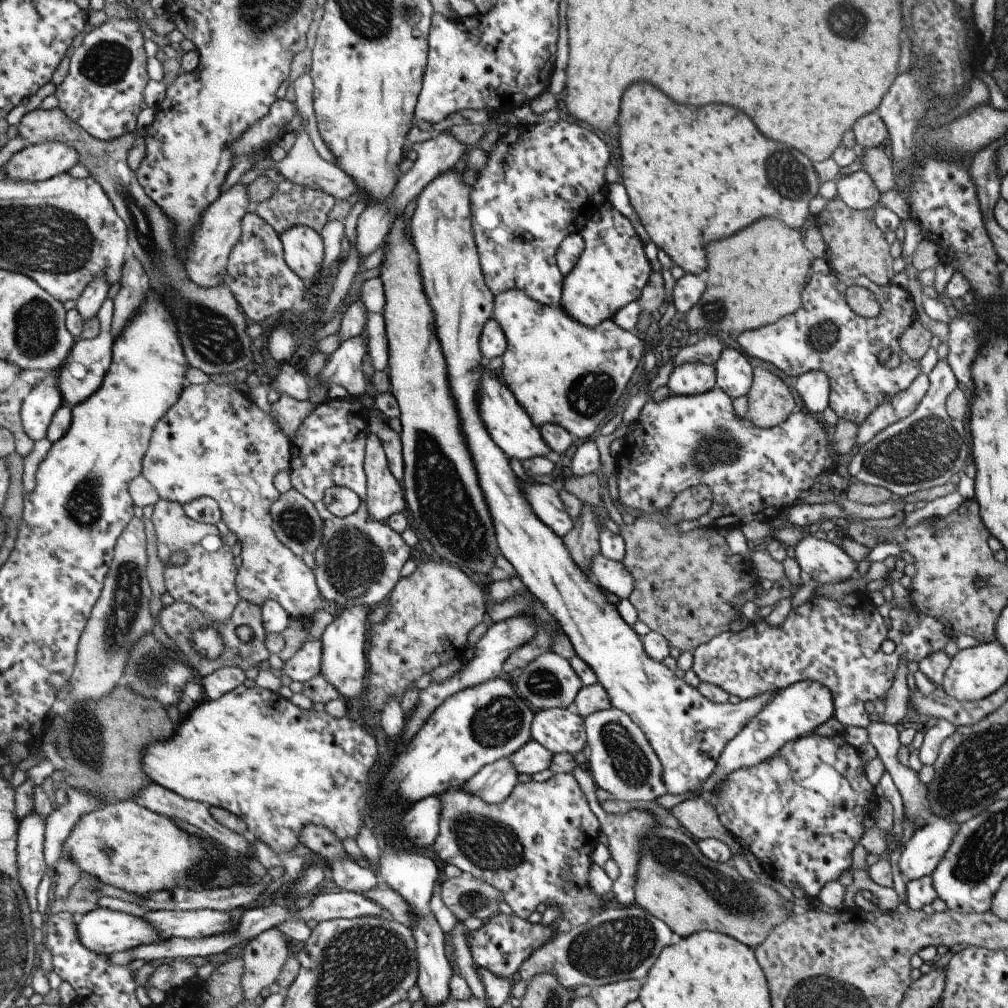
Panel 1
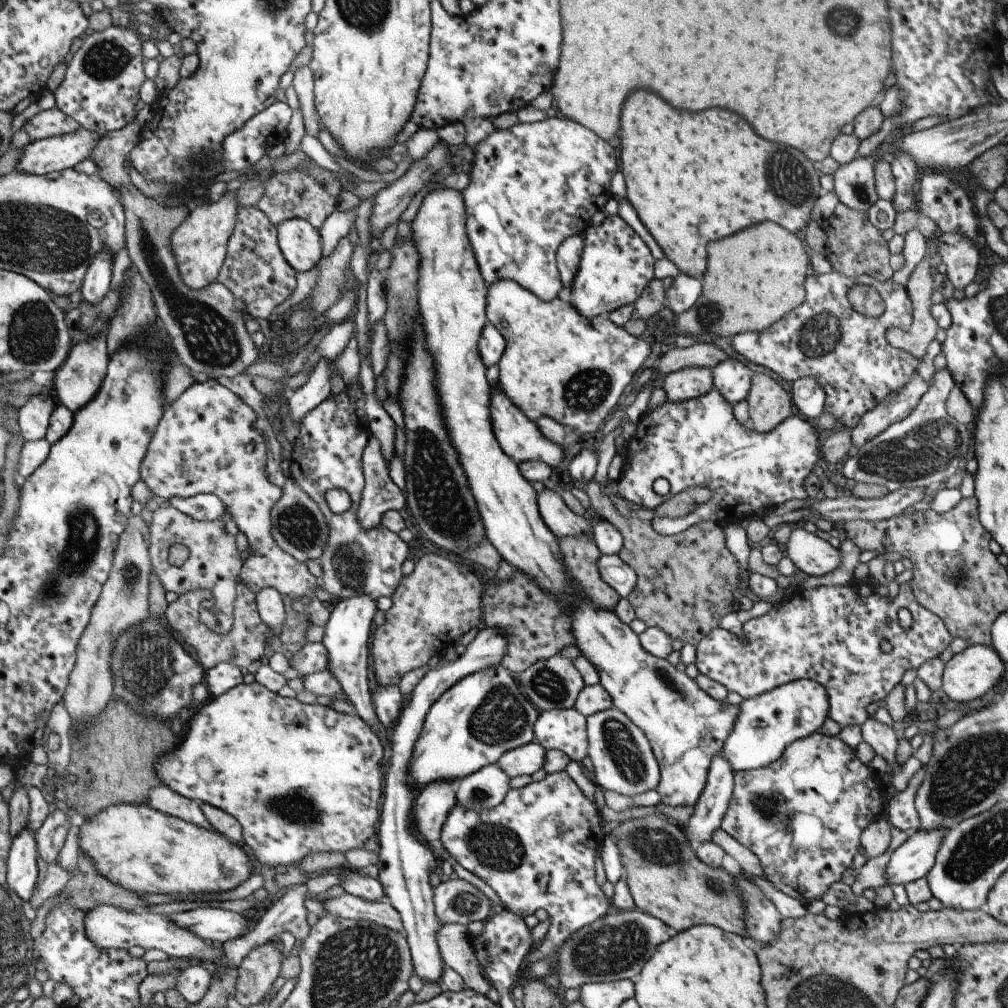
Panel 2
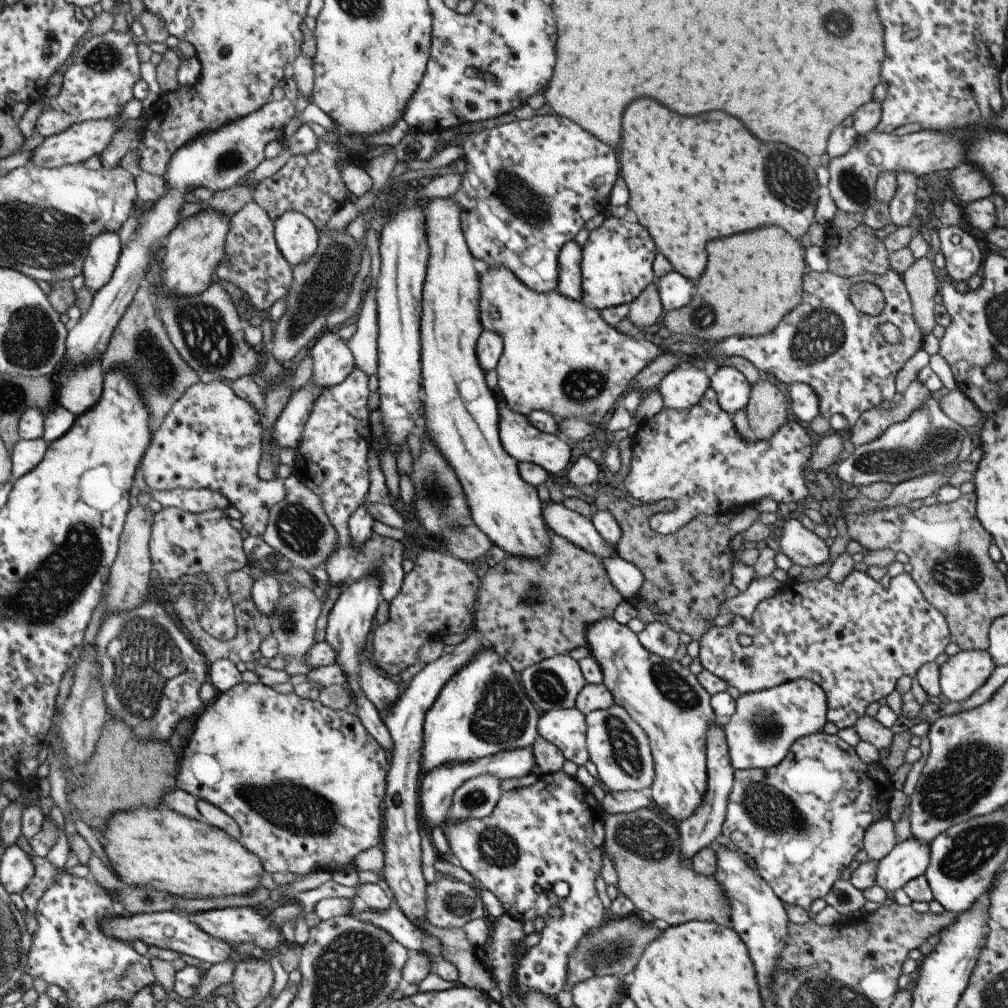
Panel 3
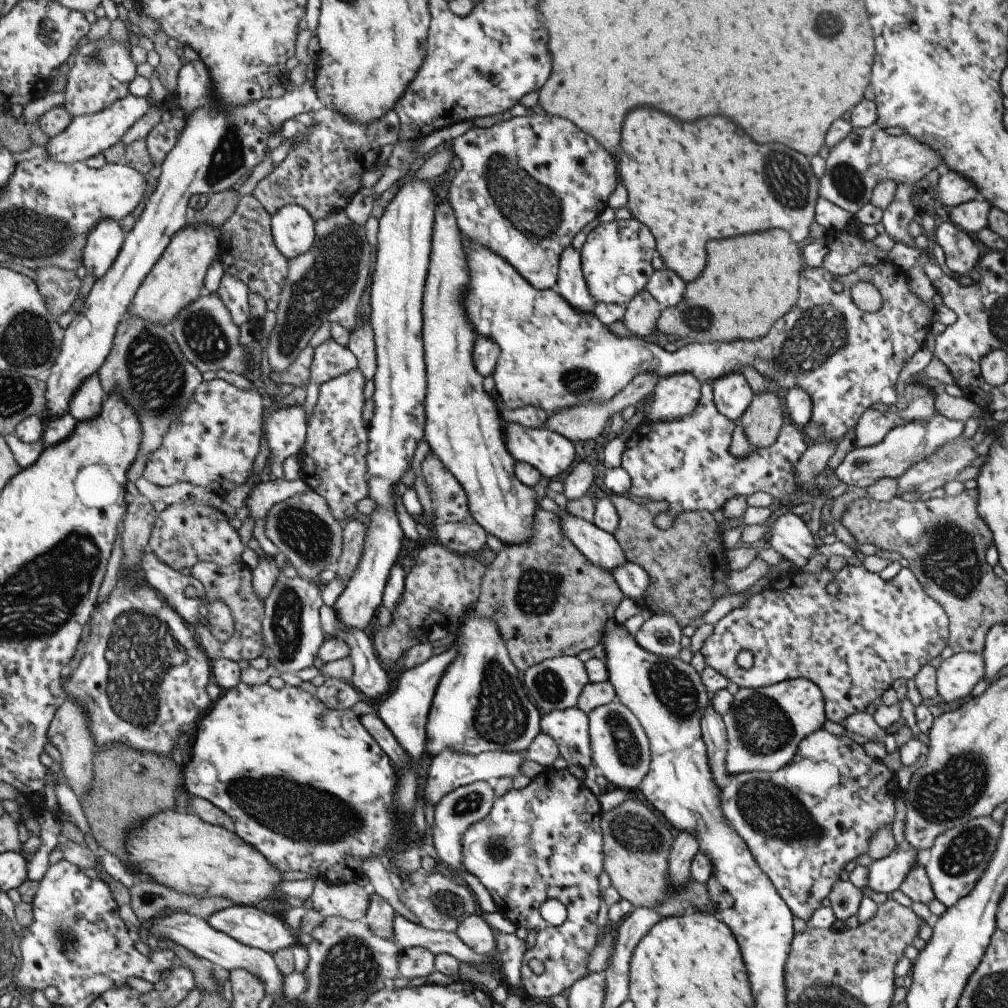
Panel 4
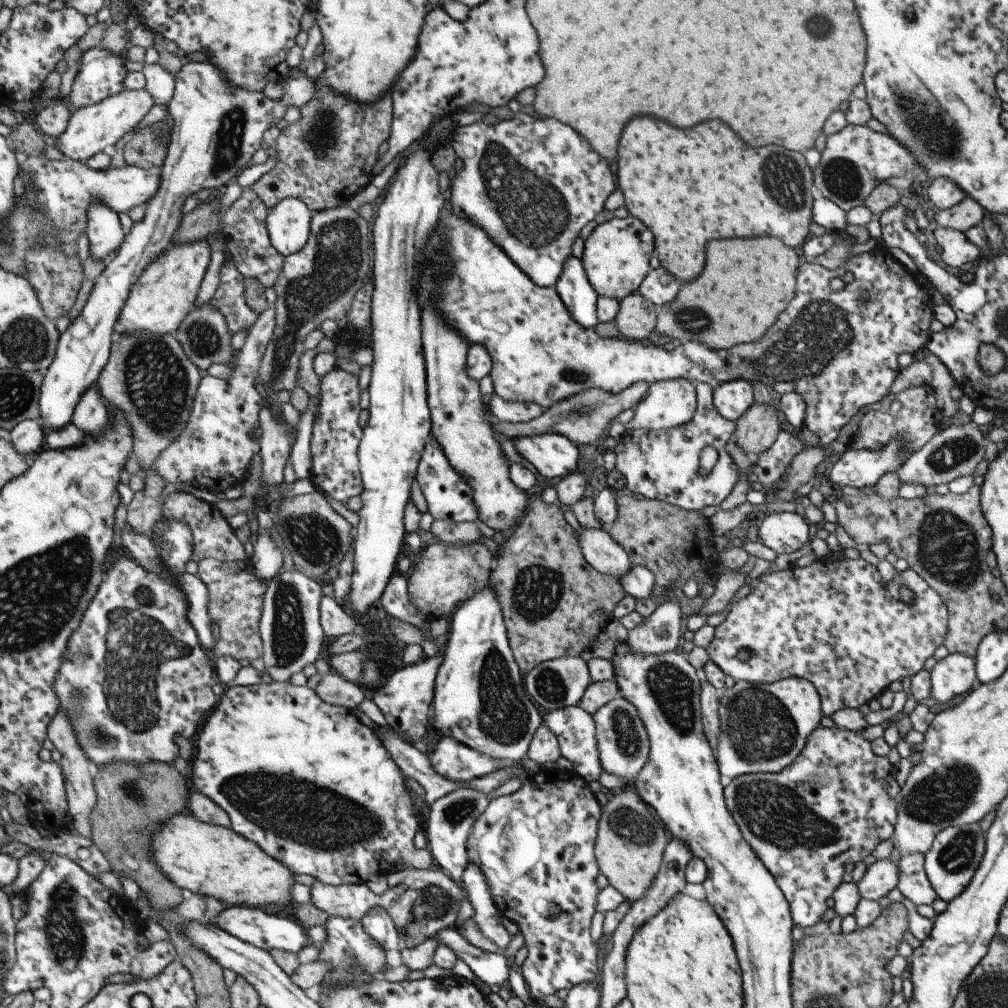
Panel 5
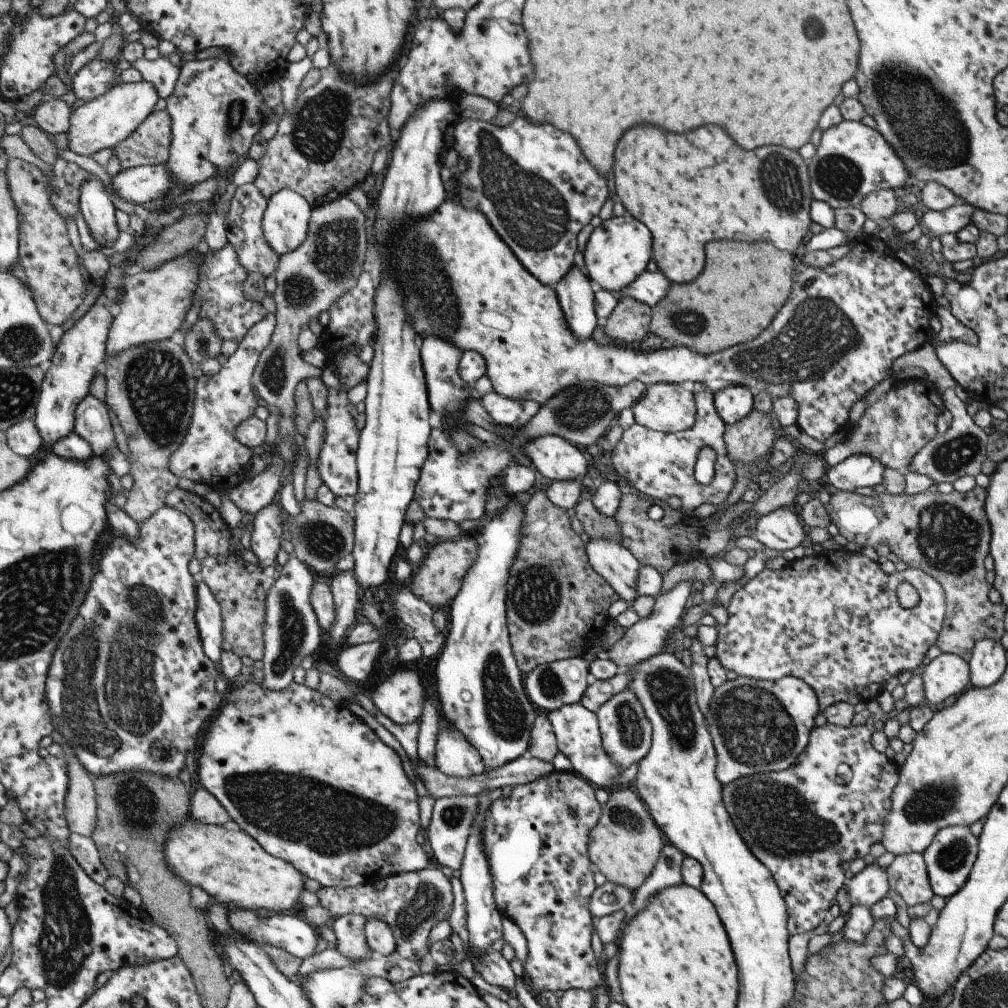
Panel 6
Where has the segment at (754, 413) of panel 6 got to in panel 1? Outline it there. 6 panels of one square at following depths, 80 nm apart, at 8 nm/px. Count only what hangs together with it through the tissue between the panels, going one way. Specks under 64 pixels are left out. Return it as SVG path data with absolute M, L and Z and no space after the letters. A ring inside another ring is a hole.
M752 368L752 380L747 392L746 415L755 428L772 428L786 420L796 410L789 388L773 372Z

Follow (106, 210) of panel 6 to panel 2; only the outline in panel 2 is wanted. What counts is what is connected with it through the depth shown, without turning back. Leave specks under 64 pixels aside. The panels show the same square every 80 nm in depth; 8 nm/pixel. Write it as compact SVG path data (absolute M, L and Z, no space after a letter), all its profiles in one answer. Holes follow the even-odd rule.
M103 251L94 258L82 286L81 300L96 307L103 302L113 282L113 256Z

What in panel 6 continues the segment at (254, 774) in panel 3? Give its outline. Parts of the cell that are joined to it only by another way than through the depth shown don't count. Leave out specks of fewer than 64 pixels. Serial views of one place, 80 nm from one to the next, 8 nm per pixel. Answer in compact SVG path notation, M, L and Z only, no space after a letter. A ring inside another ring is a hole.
M291 681L285 688L275 692L263 685L252 683L246 683L241 688L229 687L224 693L223 702L214 722L203 736L196 760L195 772L199 784L227 811L231 825L248 834L271 856L291 864L301 876L317 880L321 887L373 885L376 881L384 880L395 873L425 869L427 861L430 860L431 856L426 848L415 841L415 835L421 831L417 815L418 794L404 774L397 753L379 740L373 731L347 709L345 704L337 704L305 685Z

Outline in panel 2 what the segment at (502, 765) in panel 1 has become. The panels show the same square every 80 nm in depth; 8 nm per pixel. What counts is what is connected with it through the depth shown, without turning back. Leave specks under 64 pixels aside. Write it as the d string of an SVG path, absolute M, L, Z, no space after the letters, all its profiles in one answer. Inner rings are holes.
M487 763L478 771L459 779L458 789L454 795L454 799L456 800L455 805L476 811L493 808L503 800L503 797L509 790L509 779L497 763Z

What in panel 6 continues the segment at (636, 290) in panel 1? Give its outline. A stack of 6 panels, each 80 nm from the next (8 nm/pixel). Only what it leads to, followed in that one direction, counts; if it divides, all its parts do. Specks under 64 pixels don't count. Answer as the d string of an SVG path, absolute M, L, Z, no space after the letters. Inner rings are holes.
M625 211L622 216L612 216L593 227L582 255L589 280L617 296L645 271L647 262L652 259L652 236L646 226Z

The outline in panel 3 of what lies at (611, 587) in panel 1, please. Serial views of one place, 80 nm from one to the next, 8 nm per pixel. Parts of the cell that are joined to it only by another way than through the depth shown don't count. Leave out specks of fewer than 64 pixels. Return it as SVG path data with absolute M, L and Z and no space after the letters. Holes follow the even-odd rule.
M617 554L601 560L608 581L623 599L629 600L639 590L643 577L639 569L620 559Z

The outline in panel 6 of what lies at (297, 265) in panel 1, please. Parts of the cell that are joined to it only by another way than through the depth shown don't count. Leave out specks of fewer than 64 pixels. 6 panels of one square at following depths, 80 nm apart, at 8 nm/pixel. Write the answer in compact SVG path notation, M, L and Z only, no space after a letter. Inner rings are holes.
M281 189L266 201L260 222L267 244L279 256L299 247L307 237L312 206L293 191Z

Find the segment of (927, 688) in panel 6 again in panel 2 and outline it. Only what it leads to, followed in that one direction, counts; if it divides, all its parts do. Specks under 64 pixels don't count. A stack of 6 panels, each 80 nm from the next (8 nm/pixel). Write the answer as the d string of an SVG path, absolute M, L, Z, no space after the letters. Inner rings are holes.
M968 645L964 650L953 654L947 662L944 662L940 688L951 701L969 702L969 700L981 698L985 692L989 692L1000 681L1004 670L1005 664L993 647Z

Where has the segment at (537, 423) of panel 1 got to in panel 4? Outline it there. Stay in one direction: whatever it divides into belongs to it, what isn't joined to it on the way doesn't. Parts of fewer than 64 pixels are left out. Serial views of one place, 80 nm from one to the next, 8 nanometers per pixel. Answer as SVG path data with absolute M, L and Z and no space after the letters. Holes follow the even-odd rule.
M462 236L466 263L471 276L471 288L467 290L467 318L477 335L497 343L500 348L492 377L494 388L507 409L521 407L540 408L550 417L561 408L582 405L590 401L605 403L613 398L641 371L651 371L658 378L692 372L700 383L711 381L728 372L740 372L742 366L752 366L761 376L776 382L785 390L802 388L811 399L811 418L823 426L821 439L837 442L856 425L869 407L884 409L895 404L895 380L904 363L924 345L924 334L930 332L933 322L932 308L923 306L909 290L905 274L888 260L879 267L860 266L852 273L835 278L822 266L804 267L799 273L799 298L795 306L781 316L761 338L755 340L732 340L731 342L680 343L678 349L669 353L657 344L649 343L635 335L619 337L607 330L591 312L580 313L573 308L554 288L535 290L510 264L480 244L467 241ZM834 280L842 284L840 292L831 289ZM859 281L873 283L882 296L882 306L874 313L861 312L850 299L850 288Z

